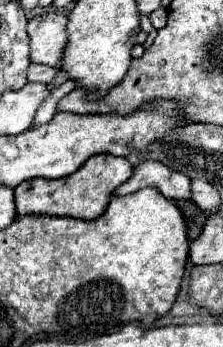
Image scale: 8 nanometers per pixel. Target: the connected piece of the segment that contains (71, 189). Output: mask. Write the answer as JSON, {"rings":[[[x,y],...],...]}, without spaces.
{"rings":[[[94,155],[88,159],[76,173],[62,179],[32,179],[24,181],[16,187],[16,211],[18,215],[56,215],[56,217],[78,217],[78,219],[96,219],[100,217],[110,199],[112,193],[132,177],[132,163],[126,157],[114,157],[114,155]]]}

